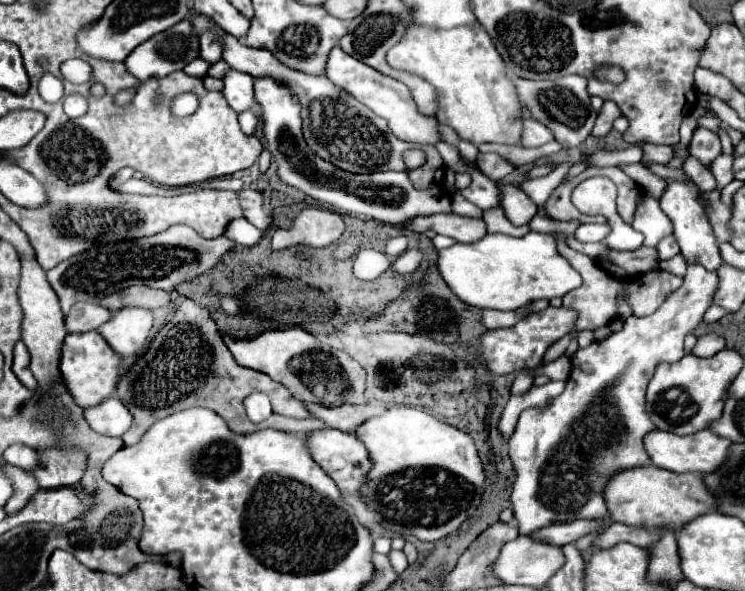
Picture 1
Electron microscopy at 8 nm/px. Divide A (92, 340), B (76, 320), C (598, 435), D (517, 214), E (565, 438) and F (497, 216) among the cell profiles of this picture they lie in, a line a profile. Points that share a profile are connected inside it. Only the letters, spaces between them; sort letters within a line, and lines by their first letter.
A
B
C E
D
F

